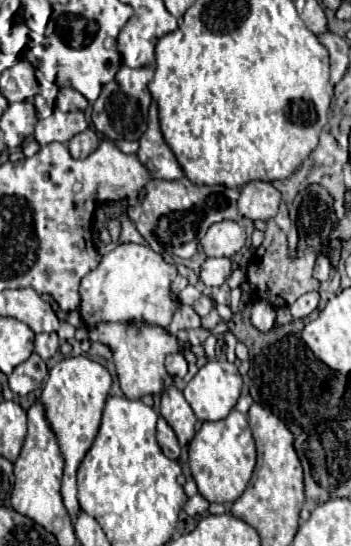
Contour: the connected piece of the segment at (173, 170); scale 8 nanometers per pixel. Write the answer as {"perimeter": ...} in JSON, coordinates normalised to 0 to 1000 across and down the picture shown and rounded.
{"perimeter":[[[433,181],[425,196],[425,231],[413,245],[396,256],[396,293],[425,311],[430,326],[464,326],[464,330],[504,330],[521,322],[516,304],[504,300],[493,278],[464,256],[464,245],[453,238],[450,196]]]}

